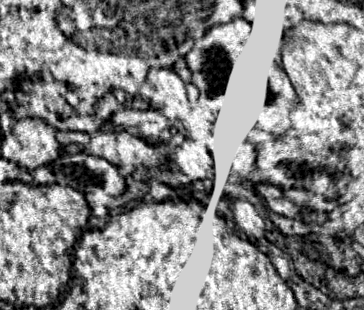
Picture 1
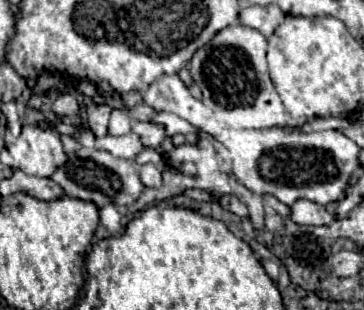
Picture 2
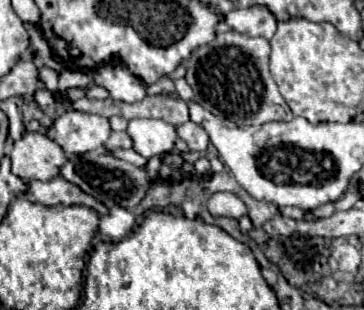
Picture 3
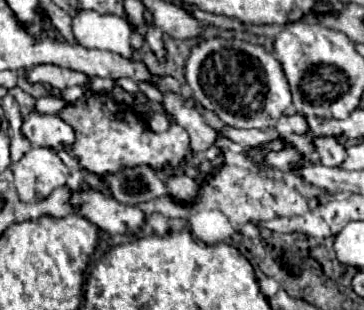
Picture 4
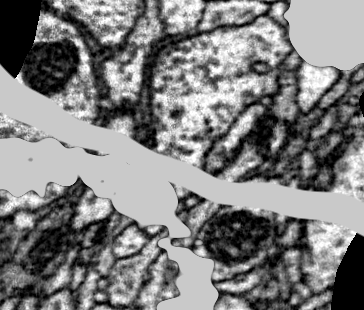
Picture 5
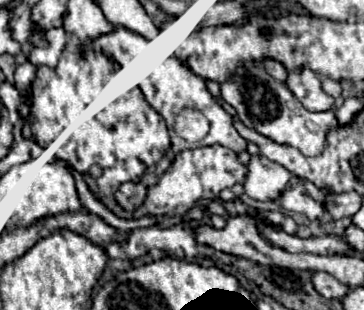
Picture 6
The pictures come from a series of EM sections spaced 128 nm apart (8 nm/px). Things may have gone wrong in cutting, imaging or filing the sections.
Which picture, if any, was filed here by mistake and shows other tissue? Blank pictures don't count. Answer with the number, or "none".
none

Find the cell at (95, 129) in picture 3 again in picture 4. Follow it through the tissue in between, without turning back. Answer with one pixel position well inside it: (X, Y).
(45, 131)

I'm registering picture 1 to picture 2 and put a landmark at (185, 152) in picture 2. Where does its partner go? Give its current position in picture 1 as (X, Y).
(178, 150)

